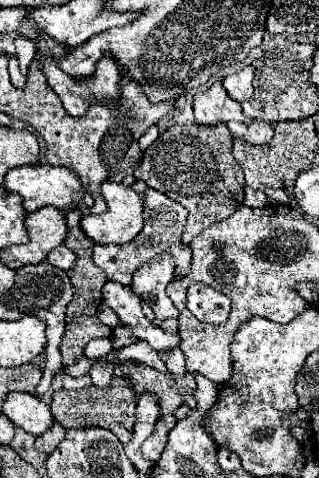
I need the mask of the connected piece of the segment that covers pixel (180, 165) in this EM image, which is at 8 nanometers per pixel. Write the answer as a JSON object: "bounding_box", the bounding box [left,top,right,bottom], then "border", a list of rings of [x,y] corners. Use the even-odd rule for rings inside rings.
{"bounding_box":[133,124,243,244],"border":[[[175,124],[159,136],[145,152],[139,162],[139,168],[133,172],[135,178],[143,180],[147,186],[167,194],[171,200],[177,200],[187,212],[187,224],[183,232],[183,242],[189,244],[203,228],[211,226],[217,220],[229,216],[239,204],[243,204],[243,170],[231,154],[231,134],[225,124],[201,126],[201,124]]]}

